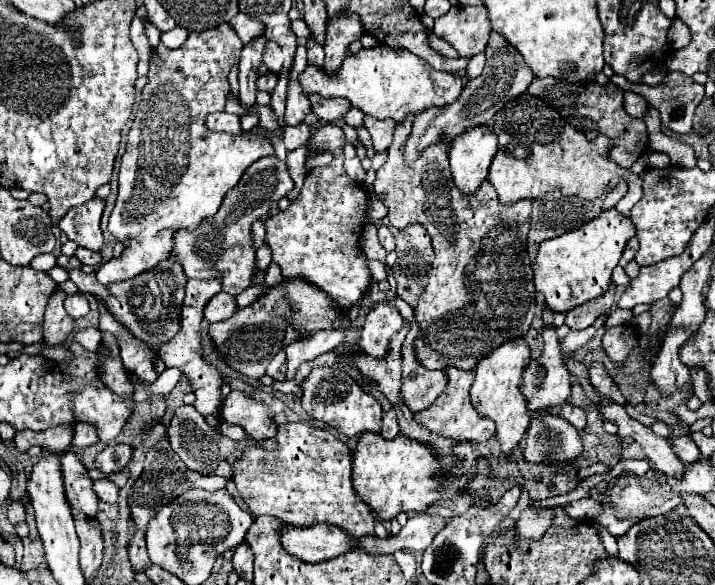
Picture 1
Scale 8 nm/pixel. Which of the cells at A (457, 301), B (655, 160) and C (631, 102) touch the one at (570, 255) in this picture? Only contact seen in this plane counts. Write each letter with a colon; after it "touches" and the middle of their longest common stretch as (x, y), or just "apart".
A: touches (533, 279)
B: apart
C: apart

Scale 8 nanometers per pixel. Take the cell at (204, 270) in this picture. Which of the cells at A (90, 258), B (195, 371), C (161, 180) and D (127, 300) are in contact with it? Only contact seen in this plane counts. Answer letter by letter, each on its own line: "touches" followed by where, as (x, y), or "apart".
A: apart
B: touches (208, 279)
C: touches (209, 215)
D: touches (180, 267)

